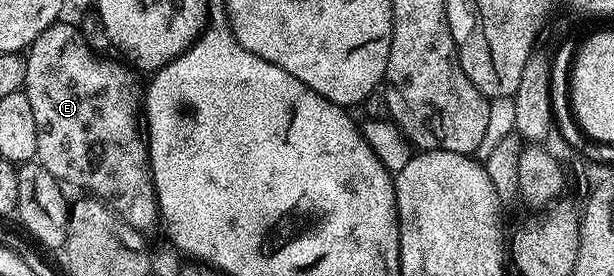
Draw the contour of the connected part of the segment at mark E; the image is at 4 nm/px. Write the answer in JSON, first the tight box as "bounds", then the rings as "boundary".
{"bounds":[24,21,158,233],"boundary":[[[59,21],[50,24],[27,48],[24,92],[30,97],[34,125],[38,125],[36,159],[55,179],[86,187],[90,190],[87,192],[105,200],[137,231],[148,233],[152,226],[157,226],[158,208],[148,165],[148,147],[142,134],[142,91],[136,88],[137,76],[131,66],[108,58],[99,57],[87,47],[79,26]]]}

